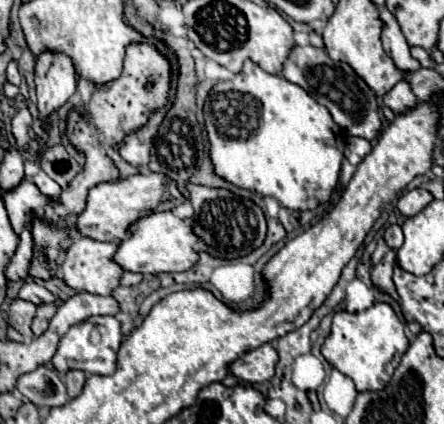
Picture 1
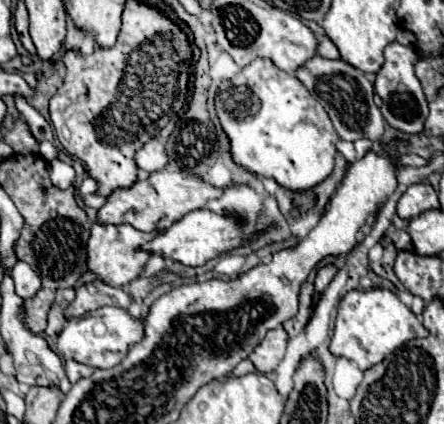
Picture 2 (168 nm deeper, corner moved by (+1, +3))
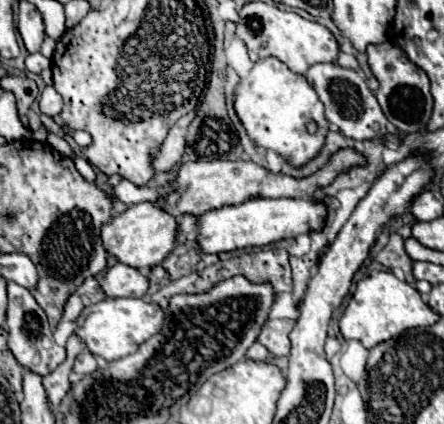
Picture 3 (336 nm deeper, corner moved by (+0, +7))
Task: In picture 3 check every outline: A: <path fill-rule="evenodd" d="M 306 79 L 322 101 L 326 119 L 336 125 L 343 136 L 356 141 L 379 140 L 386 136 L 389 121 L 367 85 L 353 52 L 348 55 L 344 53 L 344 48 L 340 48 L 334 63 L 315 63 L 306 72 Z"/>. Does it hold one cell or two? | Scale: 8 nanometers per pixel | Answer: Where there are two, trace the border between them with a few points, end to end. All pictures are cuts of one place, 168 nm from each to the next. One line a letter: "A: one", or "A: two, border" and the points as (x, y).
A: two, border (335, 63), (347, 67), (359, 70)

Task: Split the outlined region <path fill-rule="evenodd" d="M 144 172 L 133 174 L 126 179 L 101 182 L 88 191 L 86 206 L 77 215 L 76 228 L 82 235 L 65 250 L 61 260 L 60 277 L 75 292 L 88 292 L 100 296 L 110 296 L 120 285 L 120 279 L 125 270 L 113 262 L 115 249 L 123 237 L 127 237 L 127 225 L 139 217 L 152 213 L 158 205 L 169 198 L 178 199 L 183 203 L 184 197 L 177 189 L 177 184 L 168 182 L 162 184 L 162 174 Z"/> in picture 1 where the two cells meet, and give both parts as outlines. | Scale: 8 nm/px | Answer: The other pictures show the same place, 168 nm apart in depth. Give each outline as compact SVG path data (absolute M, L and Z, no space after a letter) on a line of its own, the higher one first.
M144 172L133 174L126 179L116 179L116 181L101 182L88 191L86 206L83 212L77 215L76 228L81 235L99 240L100 242L117 242L123 237L127 237L127 225L139 217L152 213L158 205L169 198L178 199L183 203L184 197L177 189L177 184L168 182L162 184L162 174L157 172Z
M82 235L65 250L61 260L60 277L75 292L88 292L100 296L110 296L111 292L120 285L120 279L125 270L113 262L116 242L100 242Z

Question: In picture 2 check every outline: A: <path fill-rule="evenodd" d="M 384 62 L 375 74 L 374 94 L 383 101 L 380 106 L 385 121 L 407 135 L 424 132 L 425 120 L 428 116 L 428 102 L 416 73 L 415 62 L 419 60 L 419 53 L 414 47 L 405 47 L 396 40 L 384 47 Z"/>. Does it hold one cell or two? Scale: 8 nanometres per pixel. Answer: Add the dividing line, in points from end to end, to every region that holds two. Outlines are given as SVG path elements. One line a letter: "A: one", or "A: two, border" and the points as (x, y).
A: one

